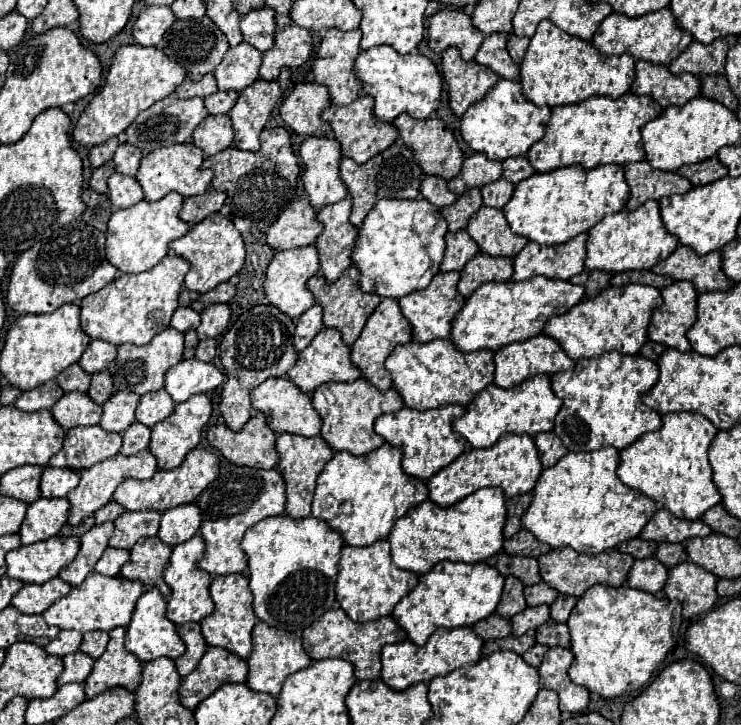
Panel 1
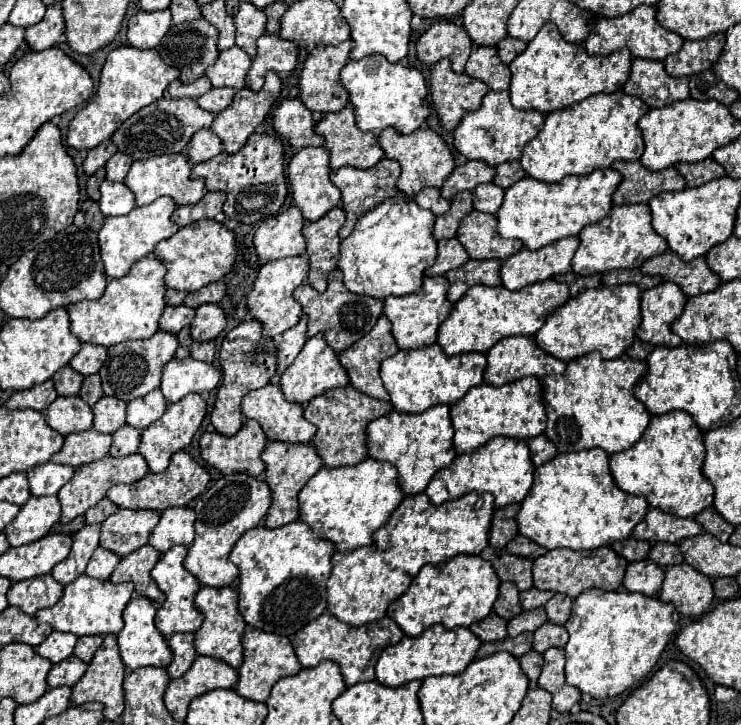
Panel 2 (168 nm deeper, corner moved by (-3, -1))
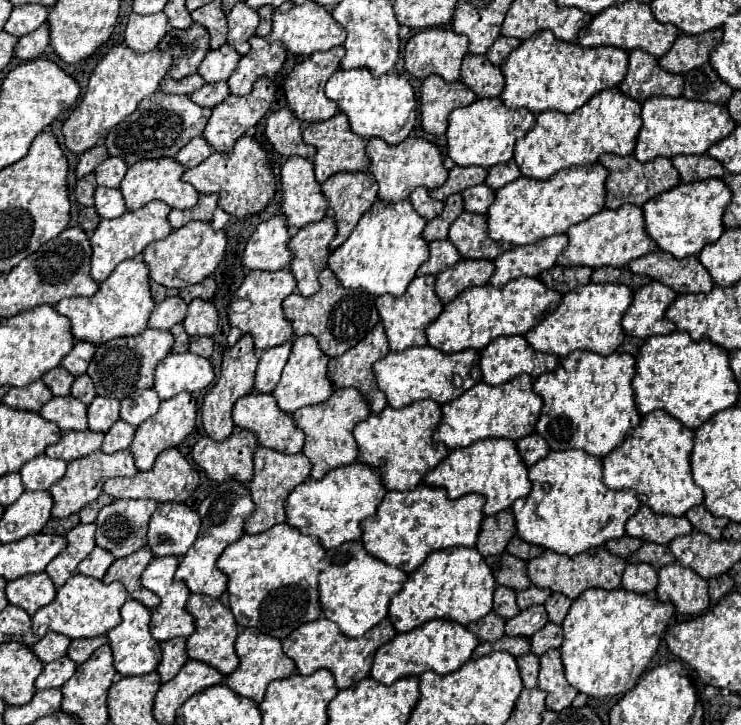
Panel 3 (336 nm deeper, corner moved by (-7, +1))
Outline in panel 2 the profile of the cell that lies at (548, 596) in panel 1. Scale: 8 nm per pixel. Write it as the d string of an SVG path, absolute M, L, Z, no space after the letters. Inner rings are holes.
M531 588L527 592L521 592L521 606L523 610L531 610L531 608L537 608L537 606L545 606L545 602L553 596L553 592L541 592L537 588Z

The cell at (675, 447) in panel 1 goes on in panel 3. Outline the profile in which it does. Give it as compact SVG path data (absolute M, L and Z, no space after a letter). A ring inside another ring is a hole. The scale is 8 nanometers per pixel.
M663 410L649 412L641 418L637 428L627 432L619 448L603 456L603 484L611 490L633 490L639 502L649 506L655 514L683 516L689 508L703 504L703 490L693 482L689 466L691 444L693 432L687 426Z

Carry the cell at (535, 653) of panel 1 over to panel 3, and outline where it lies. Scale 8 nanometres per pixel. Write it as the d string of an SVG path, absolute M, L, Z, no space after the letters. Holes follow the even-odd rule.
M533 654L519 656L517 666L519 666L521 678L523 678L523 686L535 688L537 686L537 674L539 674L539 658L535 658Z

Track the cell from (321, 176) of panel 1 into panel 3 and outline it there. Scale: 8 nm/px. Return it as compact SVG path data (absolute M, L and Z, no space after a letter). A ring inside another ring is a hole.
M293 156L281 168L281 212L289 228L303 228L327 214L327 200L315 184L311 160Z

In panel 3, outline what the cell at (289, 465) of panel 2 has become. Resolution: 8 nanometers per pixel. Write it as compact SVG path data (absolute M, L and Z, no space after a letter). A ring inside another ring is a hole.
M257 448L255 452L255 468L253 468L253 478L251 482L247 484L247 488L251 490L251 498L253 498L253 504L255 504L255 510L253 514L245 520L243 524L243 530L247 534L259 534L263 530L269 530L273 528L275 524L279 522L285 522L285 508L283 508L283 500L289 496L289 492L305 482L309 478L309 470L311 470L311 464L307 460L307 456L303 456L301 452L299 454L283 454L283 452L275 452L275 450L267 450L267 448Z

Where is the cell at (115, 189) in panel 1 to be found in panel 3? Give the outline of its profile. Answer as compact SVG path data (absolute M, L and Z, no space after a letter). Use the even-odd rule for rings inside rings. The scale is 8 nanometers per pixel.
M99 186L97 190L95 190L95 210L97 210L97 214L101 216L101 218L107 218L107 220L111 220L111 218L117 218L117 216L121 216L127 208L125 208L125 204L123 204L123 196L121 196L121 192L115 188L103 188L103 186Z

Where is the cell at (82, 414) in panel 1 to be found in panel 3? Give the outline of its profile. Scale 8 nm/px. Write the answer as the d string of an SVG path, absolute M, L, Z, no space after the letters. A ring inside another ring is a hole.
M71 396L51 398L49 402L43 404L39 414L45 420L55 422L61 428L61 432L87 430L87 406L83 402L71 398ZM79 426L83 426L83 428L79 428Z

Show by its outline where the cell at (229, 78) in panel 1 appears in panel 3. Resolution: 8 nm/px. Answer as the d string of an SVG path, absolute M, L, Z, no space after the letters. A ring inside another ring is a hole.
M223 44L221 48L207 52L205 60L199 64L197 74L205 82L227 80L227 76L231 76L231 72L235 70L235 64L239 62L239 58L241 56L229 44Z

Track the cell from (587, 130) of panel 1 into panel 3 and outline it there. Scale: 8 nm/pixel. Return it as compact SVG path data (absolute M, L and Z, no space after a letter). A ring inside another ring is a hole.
M601 90L583 108L563 114L555 110L541 112L535 126L515 144L515 162L523 176L533 180L547 180L555 172L569 166L585 166L597 162L605 152L617 156L633 154L635 140L641 128L641 104L623 92Z

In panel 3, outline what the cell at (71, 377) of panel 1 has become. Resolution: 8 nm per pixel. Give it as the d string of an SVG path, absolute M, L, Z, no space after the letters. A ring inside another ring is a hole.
M57 366L55 370L49 370L47 374L43 374L41 380L53 392L53 396L67 396L75 378L63 366Z

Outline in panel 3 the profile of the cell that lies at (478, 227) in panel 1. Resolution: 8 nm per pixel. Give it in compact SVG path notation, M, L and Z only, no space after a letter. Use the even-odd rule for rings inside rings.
M463 212L449 228L449 240L457 248L461 258L469 260L495 260L503 252L503 246L487 236L487 220L481 214Z

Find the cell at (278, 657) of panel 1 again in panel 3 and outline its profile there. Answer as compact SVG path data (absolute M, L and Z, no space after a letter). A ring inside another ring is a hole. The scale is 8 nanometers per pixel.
M245 628L241 630L241 634L235 640L235 654L239 656L239 666L233 674L227 676L227 686L231 690L235 690L239 696L245 696L253 702L261 702L267 690L267 684L275 678L287 678L295 672L295 664L291 658L287 658L283 654L281 642L277 638L271 636L263 636L259 632L255 632L255 628Z

